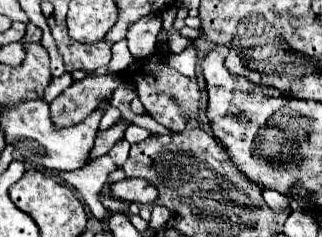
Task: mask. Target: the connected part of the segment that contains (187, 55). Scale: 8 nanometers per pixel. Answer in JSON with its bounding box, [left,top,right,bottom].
[168,46,196,78]

